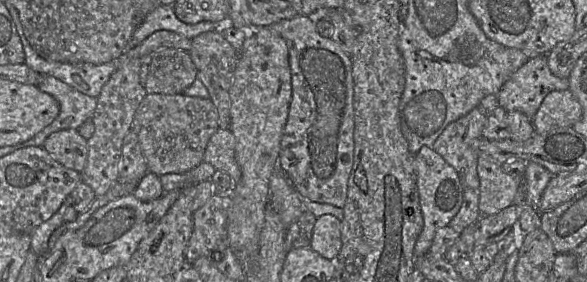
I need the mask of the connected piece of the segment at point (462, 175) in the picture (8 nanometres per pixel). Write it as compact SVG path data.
M476 107L465 116L450 123L436 139L432 147L456 170L462 184L463 192L465 188L479 190L480 181L477 173L479 153L477 151L477 142L483 137L482 133L486 122L487 113Z

